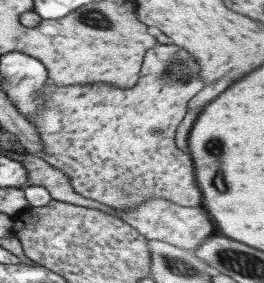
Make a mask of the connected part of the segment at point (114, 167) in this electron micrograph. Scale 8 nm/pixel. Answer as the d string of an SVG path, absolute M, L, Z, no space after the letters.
M158 43L145 52L135 88L119 90L111 84L99 82L89 86L55 86L55 90L51 86L45 86L42 93L47 104L33 117L26 117L27 122L36 128L43 145L39 158L63 171L75 194L111 209L135 208L149 198L167 199L179 207L200 206L201 194L193 178L191 158L174 143L177 124L188 110L187 102L203 88L203 82L197 78L197 70L199 66L195 66L195 59L186 50L173 44Z

